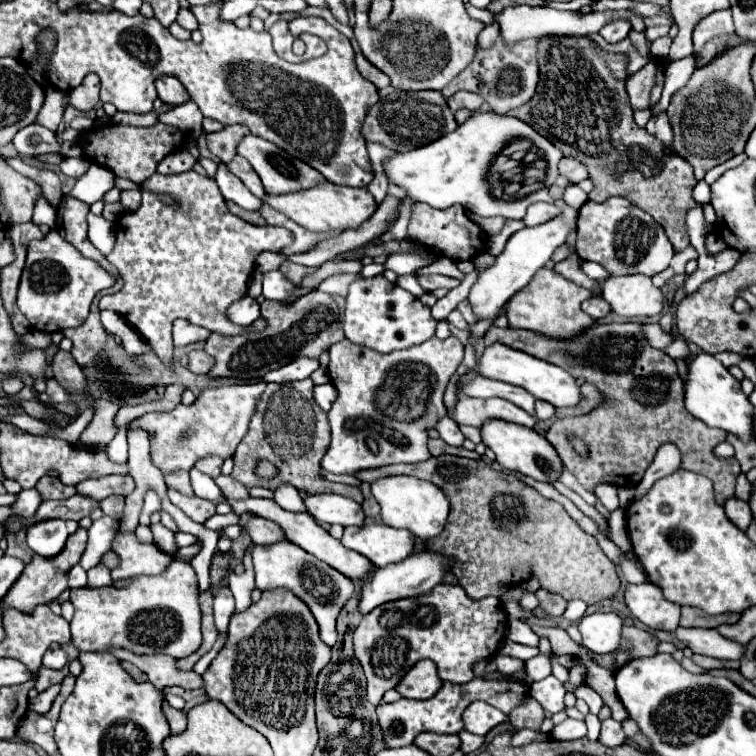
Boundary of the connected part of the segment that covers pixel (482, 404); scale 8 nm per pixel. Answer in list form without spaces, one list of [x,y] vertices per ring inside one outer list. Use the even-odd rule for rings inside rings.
[[[458,397],[454,405],[454,421],[458,425],[472,425],[482,427],[486,419],[504,419],[510,423],[518,423],[524,427],[534,427],[536,419],[528,415],[524,409],[508,403],[506,399],[472,399],[472,397]]]

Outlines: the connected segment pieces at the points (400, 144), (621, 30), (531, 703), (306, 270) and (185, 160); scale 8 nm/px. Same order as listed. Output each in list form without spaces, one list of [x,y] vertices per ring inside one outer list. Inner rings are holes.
[[[392,91],[370,107],[364,119],[362,137],[392,151],[412,151],[454,131],[458,123],[440,91]]]
[[[612,19],[600,29],[600,35],[608,43],[616,43],[616,41],[622,41],[624,37],[628,37],[630,29],[632,29],[632,25],[628,23],[628,19]]]
[[[528,697],[524,703],[520,703],[520,707],[510,711],[508,719],[516,729],[540,729],[540,723],[544,721],[544,709],[538,701]]]
[[[284,261],[284,263],[280,265],[282,275],[284,275],[290,283],[294,283],[294,285],[300,285],[302,279],[304,279],[306,275],[314,273],[316,269],[318,269],[318,267],[302,267],[302,265],[294,265],[294,263],[290,263],[290,261]]]
[[[178,149],[178,151],[174,151],[172,155],[168,155],[158,165],[158,171],[164,173],[164,175],[168,175],[168,173],[184,173],[184,171],[190,171],[194,163],[196,163],[194,157],[186,149]]]

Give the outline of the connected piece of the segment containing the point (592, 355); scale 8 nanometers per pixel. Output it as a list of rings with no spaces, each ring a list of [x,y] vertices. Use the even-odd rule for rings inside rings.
[[[612,323],[612,325],[596,325],[590,327],[584,335],[578,335],[574,339],[568,341],[556,341],[556,339],[546,339],[542,335],[536,335],[532,331],[518,331],[518,329],[496,329],[490,327],[486,331],[486,345],[492,343],[504,343],[512,349],[524,351],[528,355],[534,355],[538,359],[544,359],[548,363],[554,363],[558,367],[562,367],[564,371],[568,371],[572,377],[584,377],[588,383],[594,383],[606,397],[608,401],[602,403],[600,407],[596,407],[592,413],[582,415],[582,417],[568,417],[568,419],[556,419],[554,425],[550,427],[550,431],[546,433],[548,443],[552,443],[552,447],[560,453],[560,461],[564,463],[564,467],[578,479],[578,483],[592,491],[596,485],[600,483],[608,483],[614,487],[636,487],[644,475],[644,471],[648,469],[648,465],[652,463],[658,447],[662,443],[674,443],[680,449],[682,455],[682,463],[680,469],[704,475],[712,481],[714,485],[714,497],[718,505],[724,505],[726,499],[734,497],[734,487],[736,487],[736,477],[740,475],[740,465],[736,459],[722,459],[714,455],[714,447],[718,443],[722,443],[726,439],[726,431],[720,429],[712,429],[706,423],[702,423],[700,419],[692,417],[686,407],[684,407],[684,381],[678,375],[676,363],[674,359],[670,359],[664,351],[654,349],[648,345],[648,341],[642,337],[640,331],[640,323]],[[568,435],[578,435],[590,449],[590,455],[584,459],[578,453],[574,453]]]

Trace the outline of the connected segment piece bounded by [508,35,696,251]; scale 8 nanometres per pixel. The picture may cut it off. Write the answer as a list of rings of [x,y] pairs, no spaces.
[[[584,35],[576,37],[548,37],[538,41],[538,67],[540,67],[540,83],[536,87],[536,95],[522,107],[508,111],[508,115],[522,119],[548,141],[552,141],[566,157],[574,157],[588,167],[594,189],[588,193],[590,201],[602,203],[608,197],[620,195],[630,199],[636,207],[650,213],[656,223],[660,223],[672,241],[674,251],[682,251],[690,241],[686,235],[686,211],[696,205],[692,199],[692,189],[696,185],[692,165],[684,159],[670,155],[660,139],[648,135],[646,129],[640,129],[634,123],[632,107],[626,95],[626,79],[628,79],[628,57],[602,51],[592,39]]]

